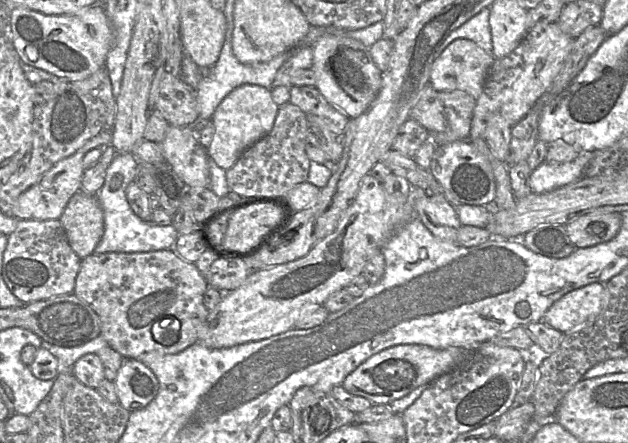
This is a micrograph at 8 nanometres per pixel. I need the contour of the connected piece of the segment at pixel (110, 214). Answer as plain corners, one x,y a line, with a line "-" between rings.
117,152
107,167
105,182
97,199
103,209
104,233
94,249
94,254
106,252
149,252
162,249
174,249
179,234
171,225
160,226
140,219
130,207
126,198
127,186
139,175
139,160
131,152

